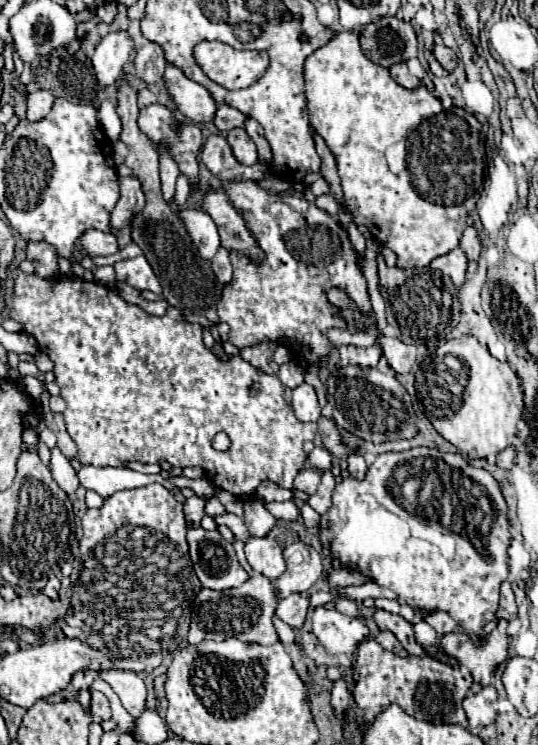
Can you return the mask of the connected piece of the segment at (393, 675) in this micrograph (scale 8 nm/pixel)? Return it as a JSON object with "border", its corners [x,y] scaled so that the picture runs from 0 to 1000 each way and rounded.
{"border":[[[684,856],[669,864],[662,878],[665,913],[654,923],[654,934],[662,945],[677,953],[677,969],[691,972],[695,964],[714,956],[725,945],[740,945],[755,958],[773,966],[803,969],[803,972],[862,972],[866,956],[859,950],[859,940],[874,929],[877,905],[855,894],[829,894],[799,881],[758,881],[743,883],[732,875],[714,872],[699,859]]]}

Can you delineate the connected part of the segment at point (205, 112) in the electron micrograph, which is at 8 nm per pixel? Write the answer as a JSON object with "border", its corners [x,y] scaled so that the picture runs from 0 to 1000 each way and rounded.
{"border":[[[309,86],[309,113],[316,118],[316,126],[323,132],[327,145],[361,166],[375,166],[375,164],[394,164],[398,153],[401,153],[401,134],[390,129],[390,123],[349,107],[338,94],[323,86]]]}

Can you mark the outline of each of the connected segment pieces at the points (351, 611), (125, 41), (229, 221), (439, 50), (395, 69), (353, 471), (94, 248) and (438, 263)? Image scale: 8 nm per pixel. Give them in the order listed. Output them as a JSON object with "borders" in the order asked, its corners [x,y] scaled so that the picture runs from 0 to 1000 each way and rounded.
{"borders":[[[[621,803],[617,808],[621,808],[625,819],[628,819],[628,821],[636,821],[636,824],[662,827],[662,830],[669,830],[669,827],[673,827],[673,824],[669,824],[669,816],[662,813],[662,808],[654,808],[654,805],[647,805],[647,803]]],[[[234,40],[197,46],[178,62],[178,70],[171,75],[182,113],[186,115],[212,113],[219,102],[230,97],[230,86],[245,83],[249,67],[253,67],[249,54]]],[[[416,255],[387,258],[379,263],[375,277],[401,298],[413,330],[424,338],[442,338],[450,344],[461,344],[465,349],[472,349],[472,354],[483,354],[491,349],[491,338],[483,336],[476,319],[468,317],[450,287],[431,277]]],[[[825,59],[807,62],[807,75],[810,75],[810,81],[814,81],[829,94],[836,94],[836,97],[851,89],[851,75],[848,75],[836,64],[829,64]]],[[[755,83],[732,86],[732,89],[725,91],[725,99],[729,99],[729,105],[732,105],[743,115],[751,115],[751,118],[773,118],[773,115],[781,113],[781,107],[758,97]]],[[[651,609],[647,612],[647,634],[651,634],[654,642],[673,644],[680,639],[680,631],[684,631],[680,620],[677,620],[677,615],[669,609]]],[[[164,309],[156,319],[149,319],[149,330],[160,336],[164,344],[204,344],[219,338],[219,325],[208,311]]],[[[844,333],[840,338],[807,346],[799,352],[799,360],[818,362],[822,368],[836,370],[836,376],[844,379],[844,384],[855,387],[862,381],[862,376],[866,376],[866,354],[870,354],[870,349],[866,349],[862,336],[859,333]]]]}

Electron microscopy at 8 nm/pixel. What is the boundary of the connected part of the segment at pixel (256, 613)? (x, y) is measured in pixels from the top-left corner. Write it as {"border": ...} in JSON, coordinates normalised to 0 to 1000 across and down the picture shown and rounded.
{"border":[[[476,768],[457,784],[442,789],[428,789],[413,795],[375,789],[357,813],[357,838],[349,848],[349,862],[368,864],[372,859],[420,859],[431,854],[439,854],[450,862],[476,862],[491,867],[517,862],[517,851],[506,838],[506,827],[517,813],[513,797],[517,792],[509,781]]]}

